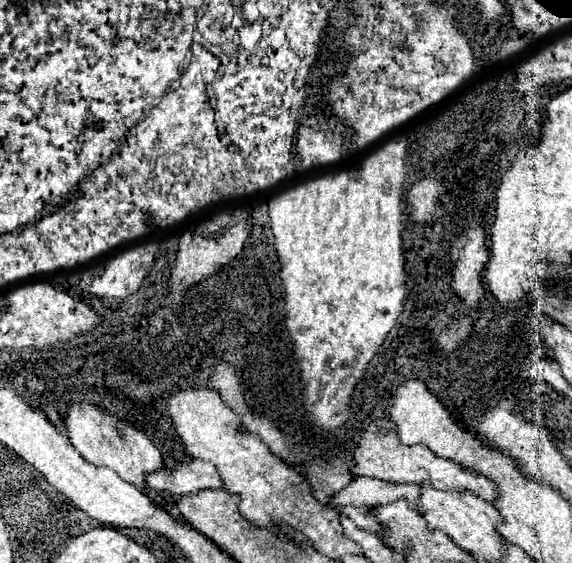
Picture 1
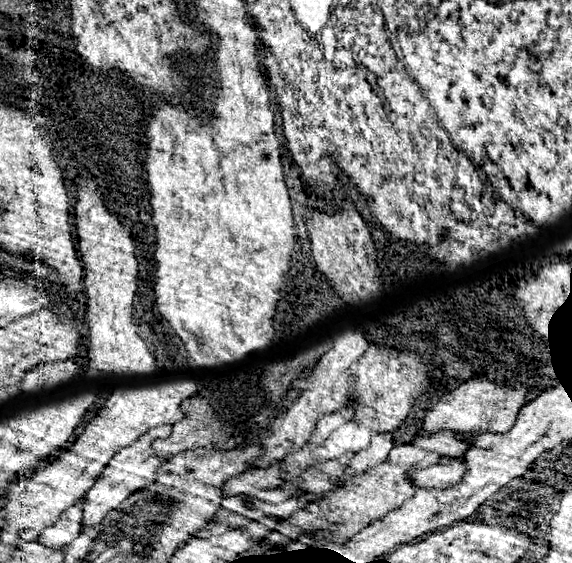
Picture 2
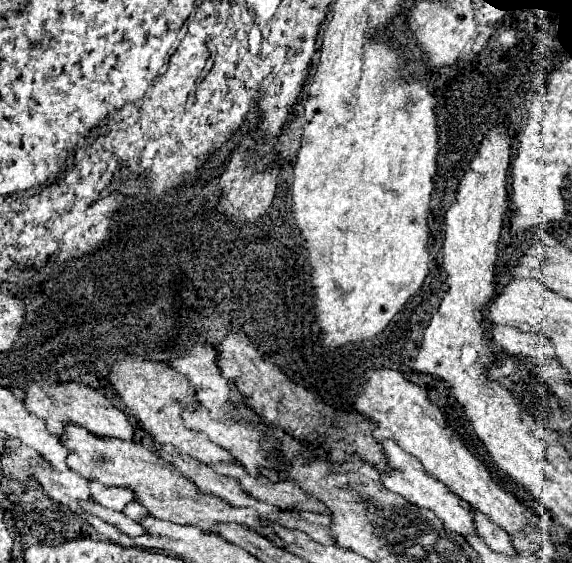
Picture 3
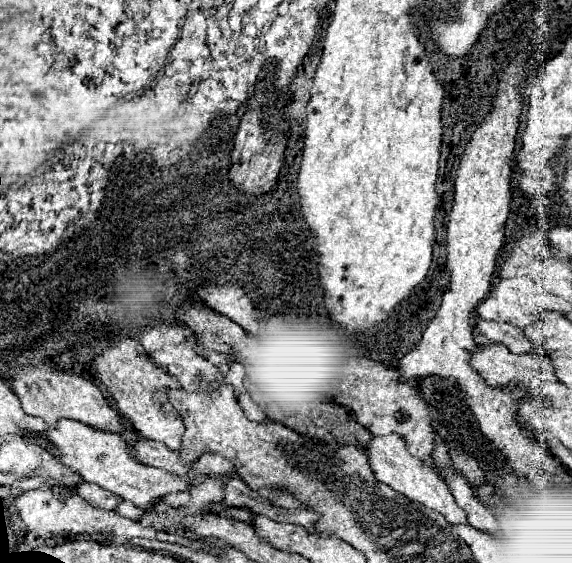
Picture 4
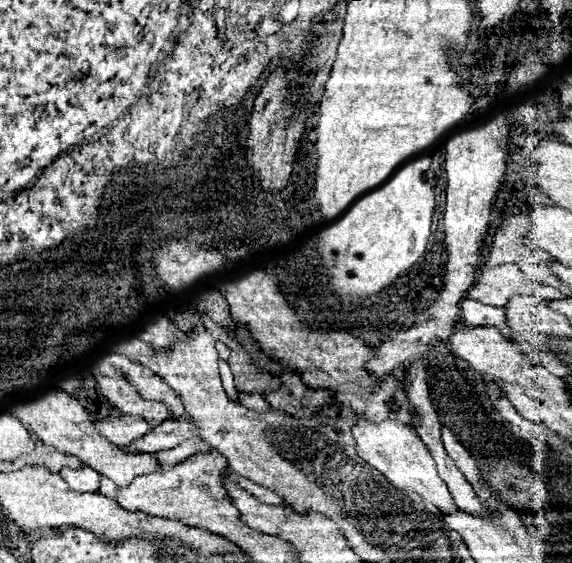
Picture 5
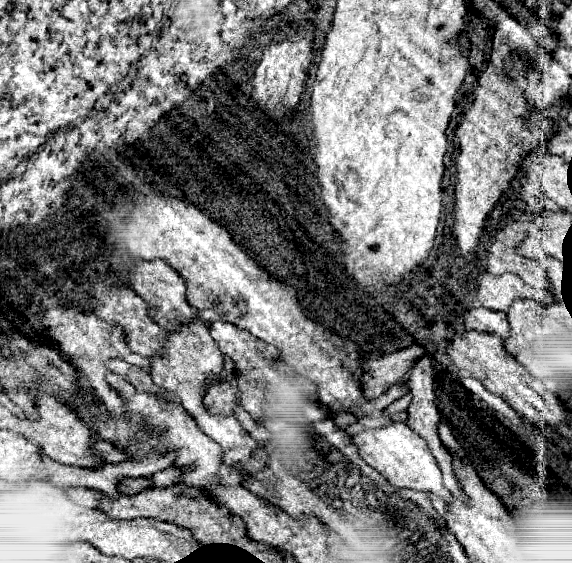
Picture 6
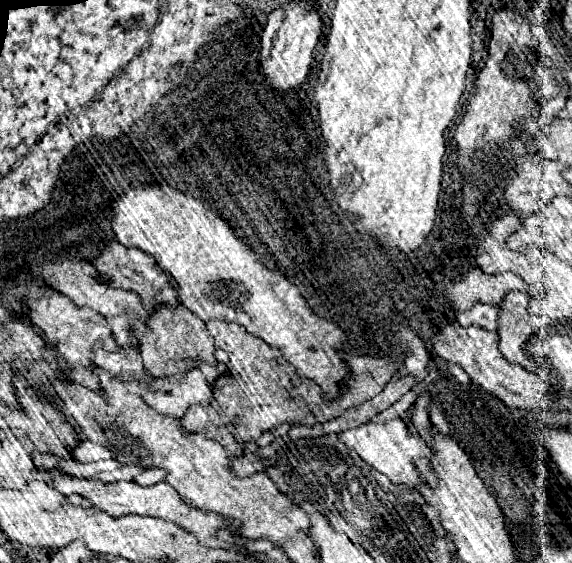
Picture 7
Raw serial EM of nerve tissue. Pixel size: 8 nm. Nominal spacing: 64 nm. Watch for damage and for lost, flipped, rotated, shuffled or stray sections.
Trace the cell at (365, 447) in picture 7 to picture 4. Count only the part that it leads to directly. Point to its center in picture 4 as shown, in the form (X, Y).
(394, 466)

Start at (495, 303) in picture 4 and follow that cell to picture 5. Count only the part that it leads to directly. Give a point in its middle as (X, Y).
(496, 283)

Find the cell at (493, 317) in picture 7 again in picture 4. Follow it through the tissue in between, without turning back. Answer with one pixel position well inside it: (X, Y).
(515, 339)

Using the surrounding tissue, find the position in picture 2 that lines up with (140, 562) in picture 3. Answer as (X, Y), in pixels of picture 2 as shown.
(427, 552)

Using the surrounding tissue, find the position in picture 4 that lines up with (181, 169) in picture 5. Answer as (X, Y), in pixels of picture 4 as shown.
(170, 152)

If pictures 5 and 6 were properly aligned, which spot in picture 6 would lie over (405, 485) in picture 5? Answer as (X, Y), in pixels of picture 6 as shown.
(410, 492)

